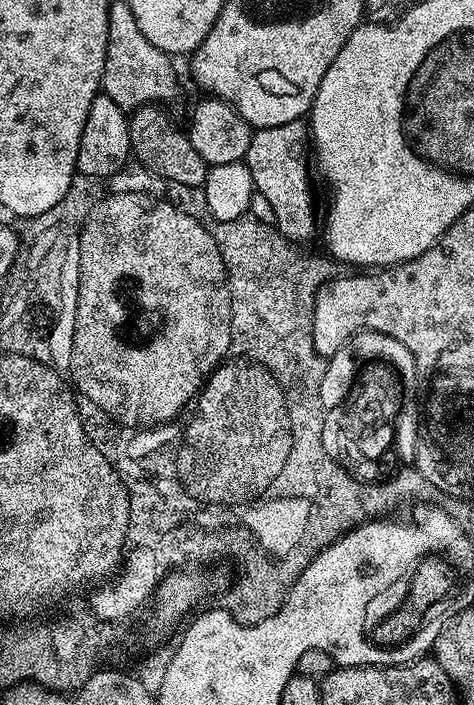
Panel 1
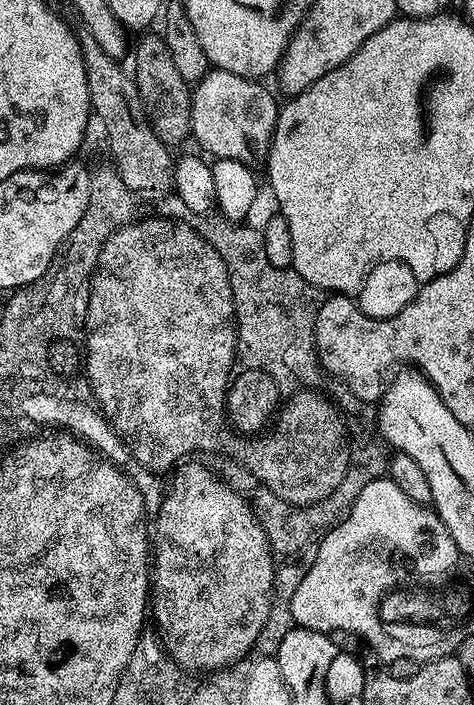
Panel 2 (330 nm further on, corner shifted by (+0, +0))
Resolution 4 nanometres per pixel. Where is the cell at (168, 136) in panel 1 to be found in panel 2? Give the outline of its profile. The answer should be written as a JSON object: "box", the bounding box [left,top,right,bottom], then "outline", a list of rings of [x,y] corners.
{"box":[134,34,192,146],"outline":[[[144,34],[139,37],[140,40],[135,41],[134,52],[136,48],[136,68],[134,67],[134,79],[138,86],[138,94],[144,103],[144,114],[147,120],[152,124],[154,134],[158,134],[158,138],[163,144],[175,146],[185,139],[186,141],[192,134],[192,123],[190,122],[190,110],[192,109],[192,88],[182,78],[182,74],[178,74],[177,68],[174,67],[174,58],[170,58],[170,46],[166,46],[163,35],[148,36],[152,34]]]}

